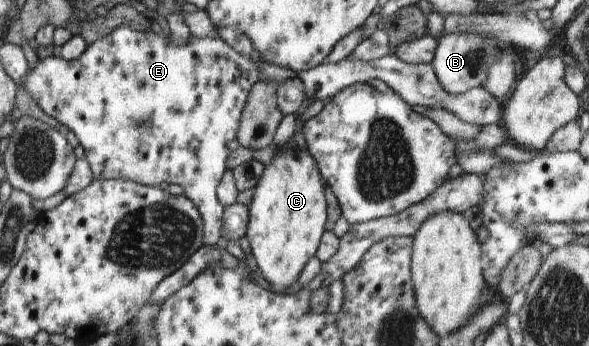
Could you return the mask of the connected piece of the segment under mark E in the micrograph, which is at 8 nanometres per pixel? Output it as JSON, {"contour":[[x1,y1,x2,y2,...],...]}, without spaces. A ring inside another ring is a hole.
{"contour":[[121,26,112,31,108,36,98,39,92,43,86,52,78,59,67,61,59,56,51,56,39,60,32,68,28,69,24,80,19,86,30,94,32,100,38,103,38,106,46,117,53,118,60,125,68,127,69,131,76,134,80,146,84,148,85,157,90,165,93,179,98,180,131,180,141,185,160,186,161,183,174,184,183,190,187,199,196,205,198,212,203,220,203,244,208,246,217,246,222,242,222,221,224,207,217,199,217,186,220,183,223,173,227,170,227,158,230,153,228,142,235,139,240,117,250,89,257,83,258,73,255,61,252,57,243,56,232,47,229,47,220,37,216,39,204,38,198,39,191,35,191,39,186,44,175,45,169,37,155,35,150,30,135,31,130,26]]}

